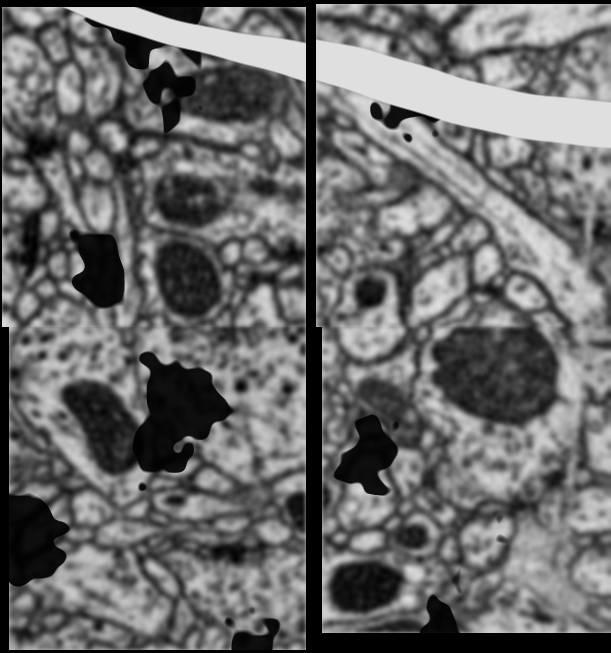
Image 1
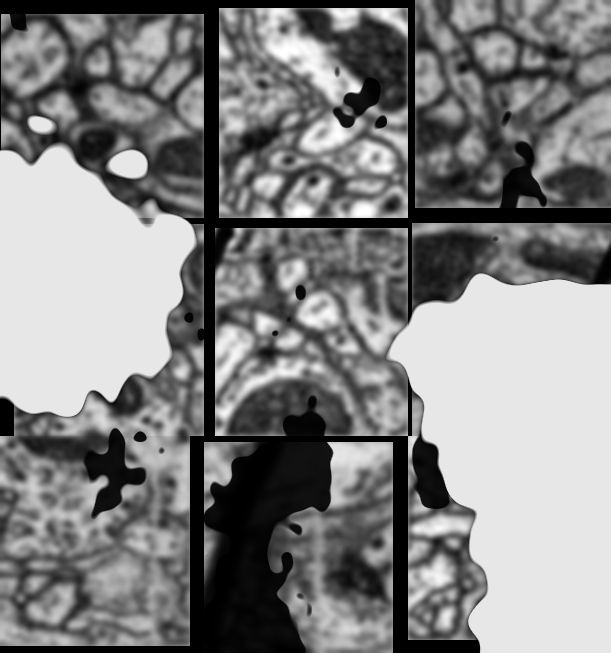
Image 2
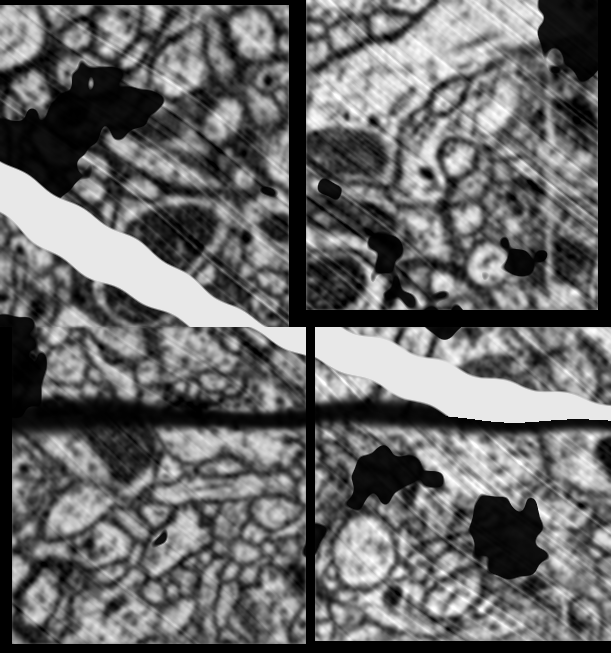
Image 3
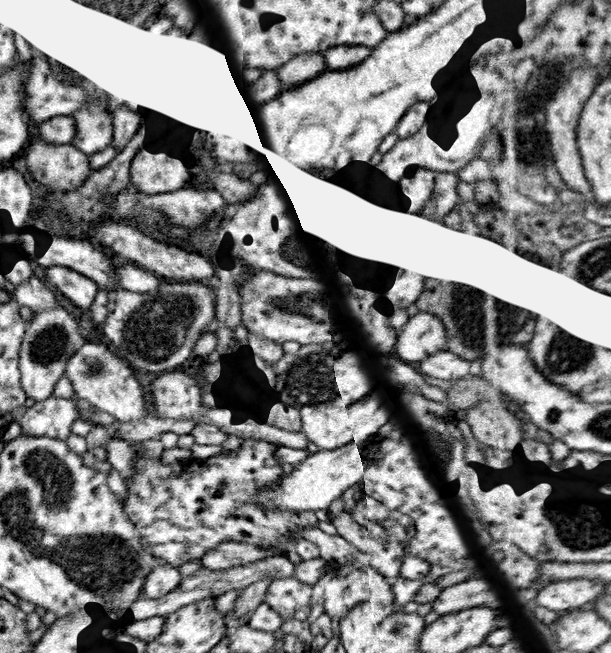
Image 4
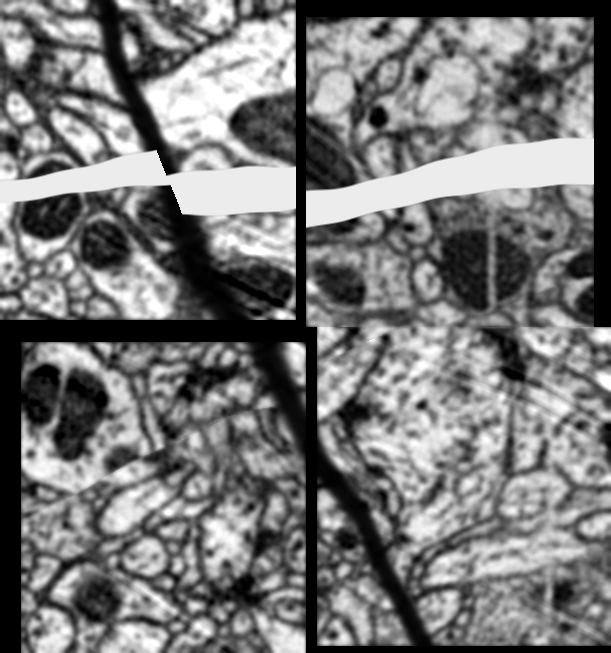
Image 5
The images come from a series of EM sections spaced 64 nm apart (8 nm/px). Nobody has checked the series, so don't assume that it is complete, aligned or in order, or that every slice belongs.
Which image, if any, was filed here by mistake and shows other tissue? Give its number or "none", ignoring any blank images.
none

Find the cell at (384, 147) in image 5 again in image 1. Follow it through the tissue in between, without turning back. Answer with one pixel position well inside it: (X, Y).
(505, 151)

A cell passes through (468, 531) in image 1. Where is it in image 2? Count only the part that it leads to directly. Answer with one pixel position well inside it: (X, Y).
(48, 609)

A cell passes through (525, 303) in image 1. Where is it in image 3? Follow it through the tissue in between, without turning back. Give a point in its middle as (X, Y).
(488, 265)

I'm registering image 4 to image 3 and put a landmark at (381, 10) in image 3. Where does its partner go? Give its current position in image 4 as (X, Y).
(337, 43)

